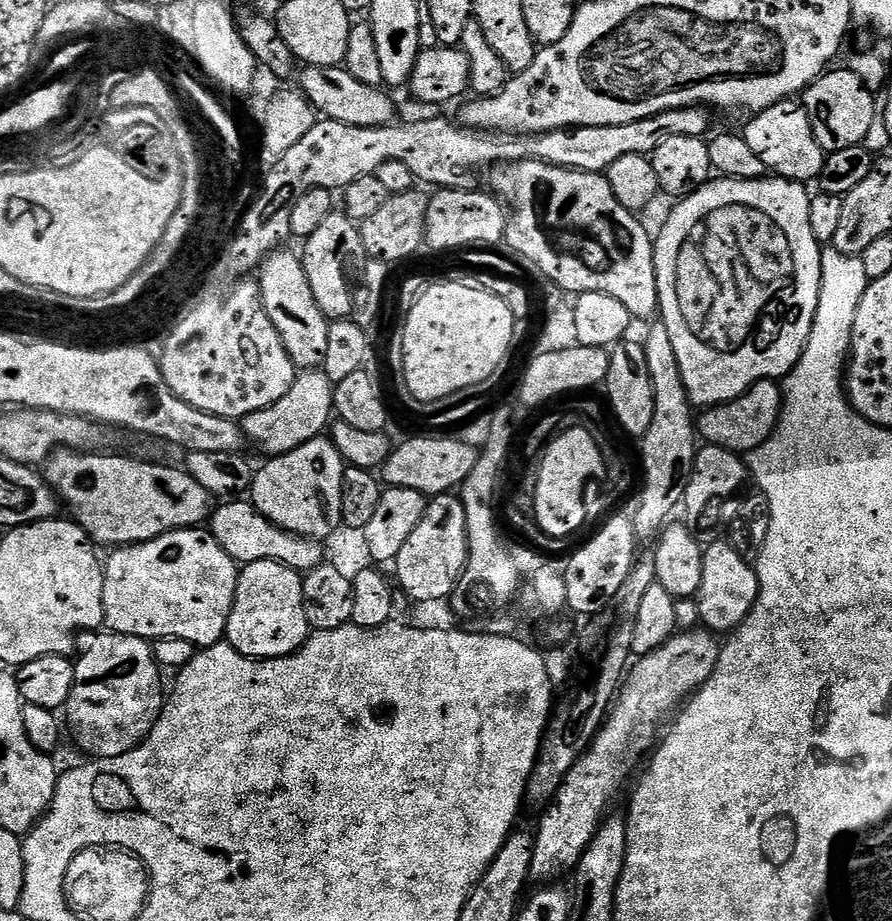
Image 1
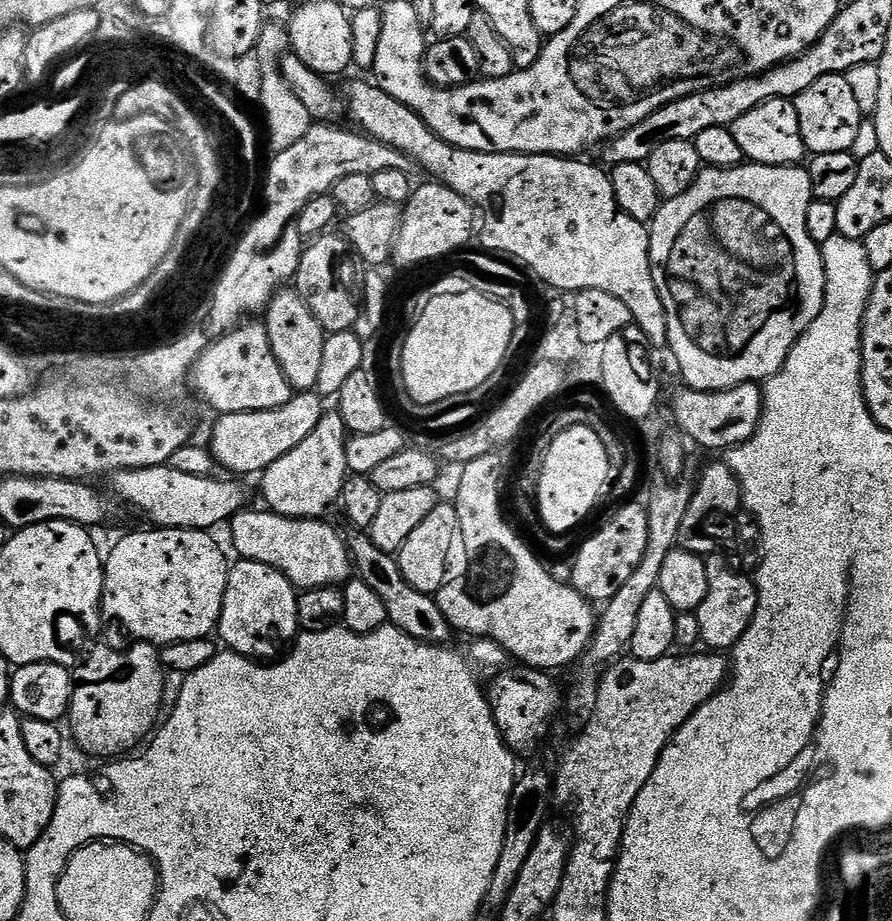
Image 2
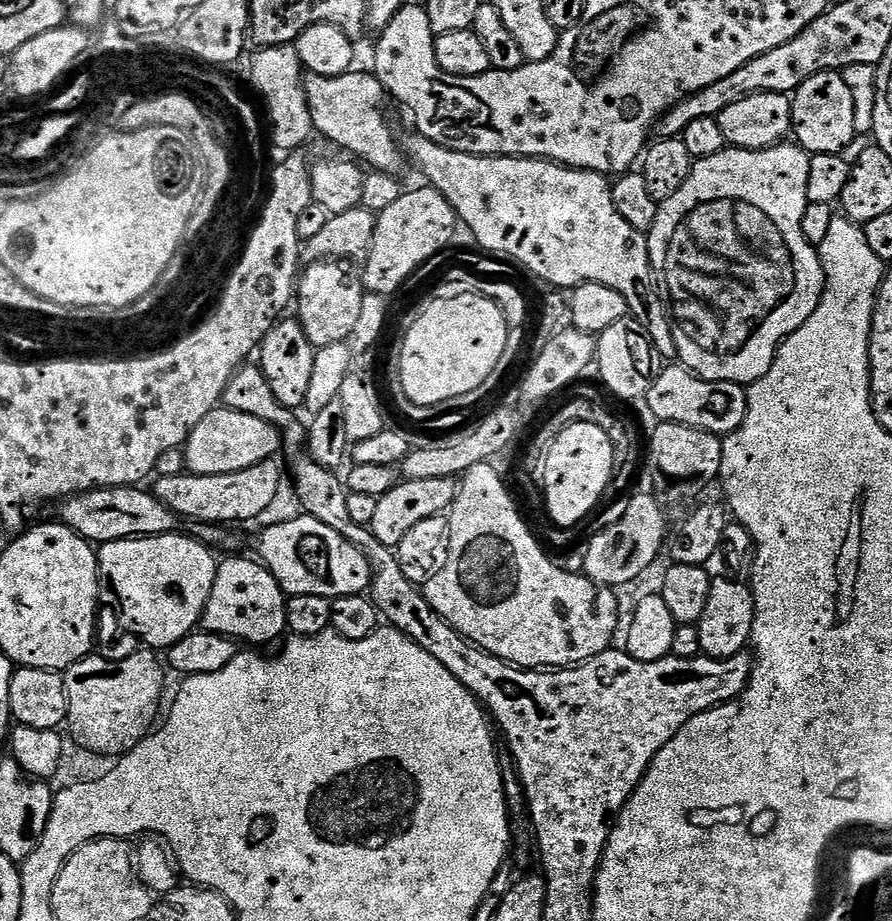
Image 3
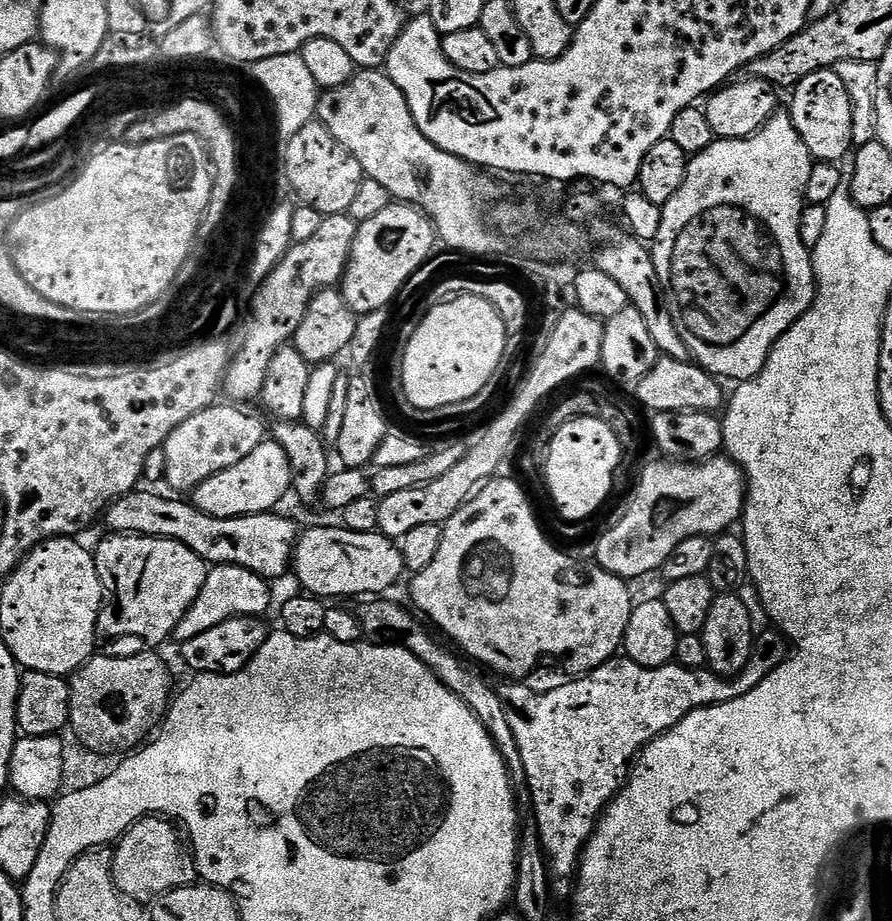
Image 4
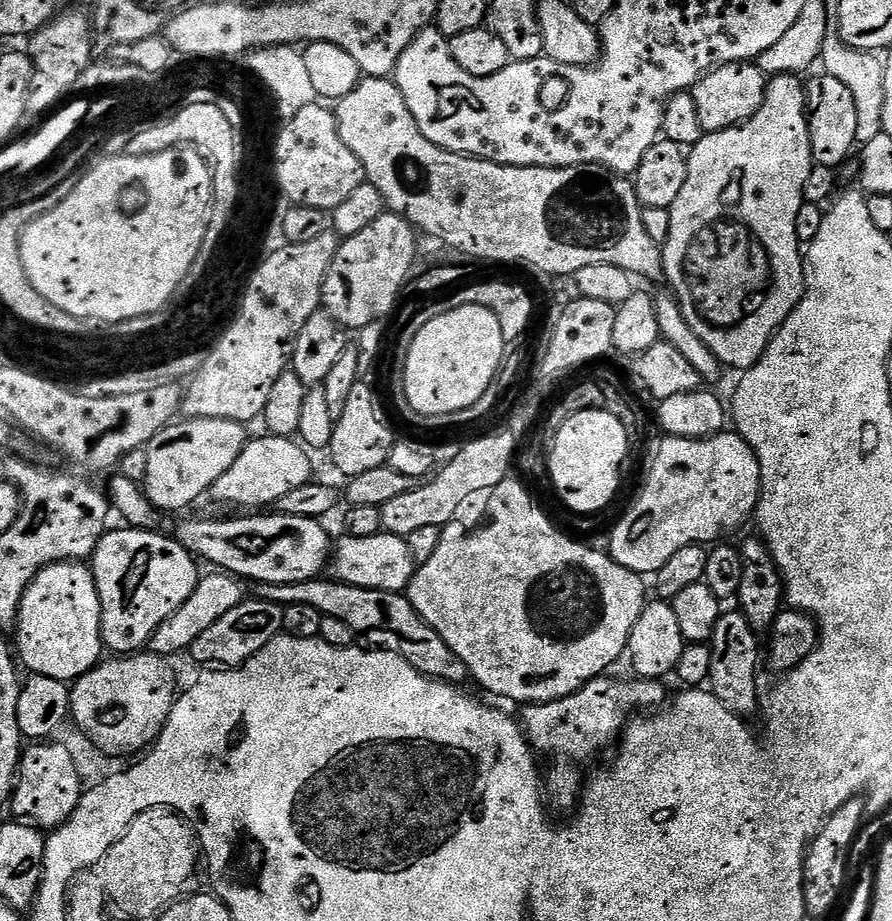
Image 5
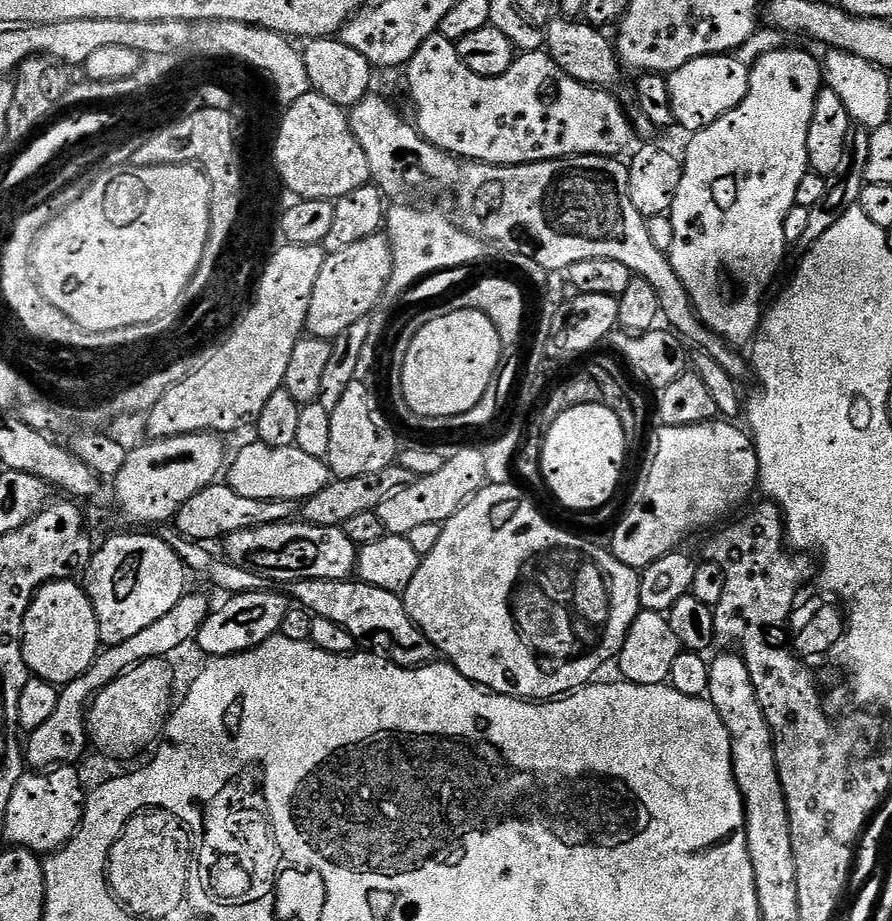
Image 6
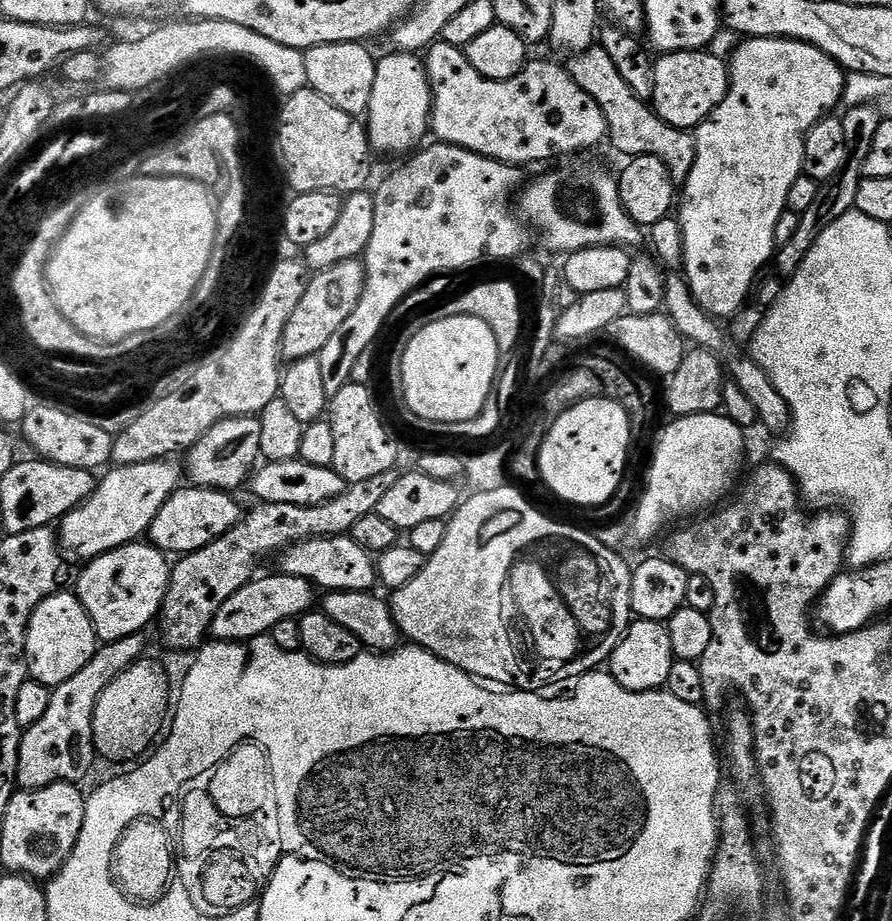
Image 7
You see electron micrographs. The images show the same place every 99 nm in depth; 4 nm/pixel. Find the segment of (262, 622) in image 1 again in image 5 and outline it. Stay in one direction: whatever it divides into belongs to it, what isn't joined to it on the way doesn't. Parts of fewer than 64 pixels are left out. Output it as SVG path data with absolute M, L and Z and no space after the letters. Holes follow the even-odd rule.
M212 570L209 576L208 573L201 575L194 594L190 594L190 598L186 598L186 602L182 602L182 606L178 606L178 610L170 614L170 618L166 618L166 622L162 622L162 626L158 626L158 630L152 635L151 651L157 656L169 658L176 658L179 652L187 653L193 642L202 634L206 634L206 630L210 630L210 626L214 626L218 618L230 614L234 606L244 601L246 598L244 587L245 581L241 577L233 576L231 572Z

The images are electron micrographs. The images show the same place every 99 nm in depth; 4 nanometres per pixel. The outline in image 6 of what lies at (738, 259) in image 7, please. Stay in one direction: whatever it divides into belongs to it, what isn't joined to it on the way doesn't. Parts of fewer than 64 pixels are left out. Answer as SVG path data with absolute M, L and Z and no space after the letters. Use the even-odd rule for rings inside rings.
M780 48L777 52L768 52L760 56L750 68L750 90L746 90L746 98L737 108L722 114L718 122L706 126L702 131L695 133L688 144L688 149L682 152L682 182L678 186L678 194L674 194L674 206L670 213L674 226L674 246L670 253L670 259L674 266L674 274L682 278L682 286L686 286L686 294L690 294L692 305L700 316L700 321L712 332L716 332L733 346L747 345L760 330L760 322L766 311L764 295L784 260L784 251L789 251L790 245L786 242L784 227L786 226L786 214L796 207L796 195L798 194L798 182L802 182L804 175L808 173L808 155L806 154L806 134L810 130L810 118L814 114L814 102L818 98L822 87L822 64L815 60L808 52L799 52L796 48Z

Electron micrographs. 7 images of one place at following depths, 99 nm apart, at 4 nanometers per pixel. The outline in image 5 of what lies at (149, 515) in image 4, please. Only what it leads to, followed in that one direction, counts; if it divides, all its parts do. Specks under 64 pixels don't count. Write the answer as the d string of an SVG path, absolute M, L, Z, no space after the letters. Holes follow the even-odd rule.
M244 514L241 520L184 520L177 526L174 536L201 561L209 560L217 569L231 572L233 576L241 577L245 581L256 580L257 585L306 582L317 579L323 573L320 571L329 567L334 540L333 537L328 537L321 521L279 514L264 515L268 514Z

